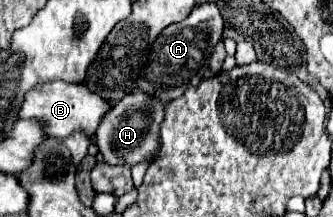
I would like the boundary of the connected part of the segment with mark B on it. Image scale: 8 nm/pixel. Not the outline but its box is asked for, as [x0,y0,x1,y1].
[18,79,110,139]

